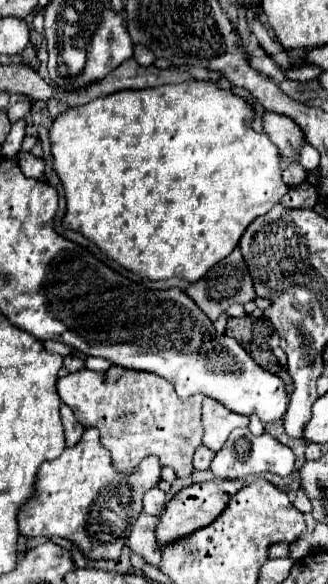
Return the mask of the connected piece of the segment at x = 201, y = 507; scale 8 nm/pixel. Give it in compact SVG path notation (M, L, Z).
M216 479L216 481L206 481L206 483L194 483L184 487L182 491L178 491L166 505L164 513L158 517L158 525L156 525L156 543L158 543L158 551L162 553L166 545L188 537L190 533L208 527L212 521L216 521L216 517L224 511L224 507L228 505L228 501L244 487L246 483L242 479Z

